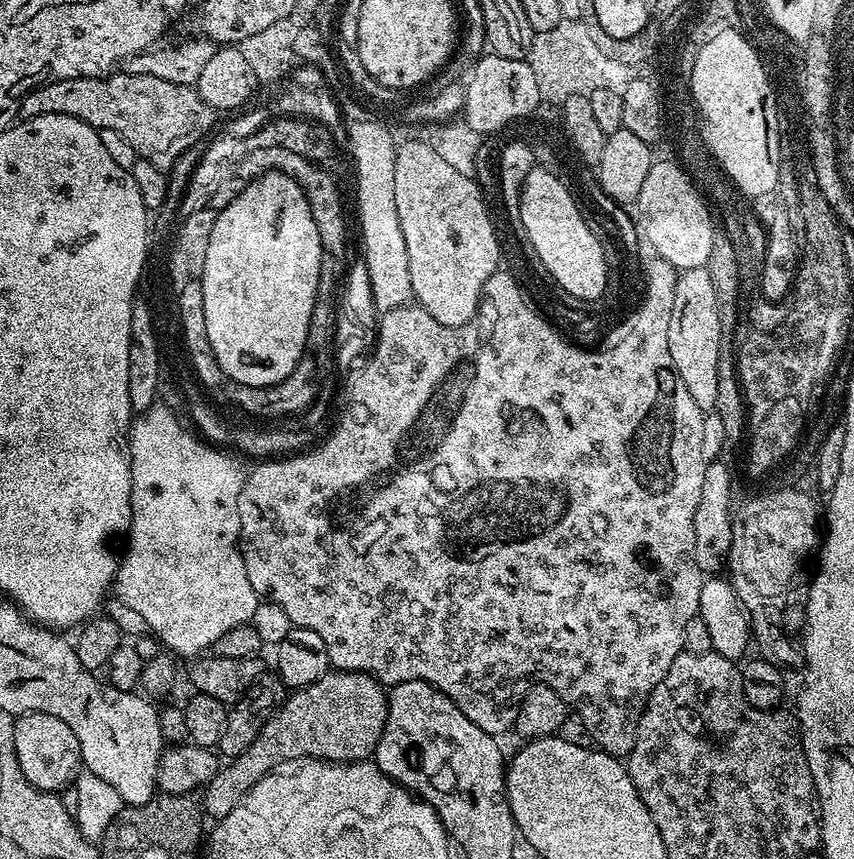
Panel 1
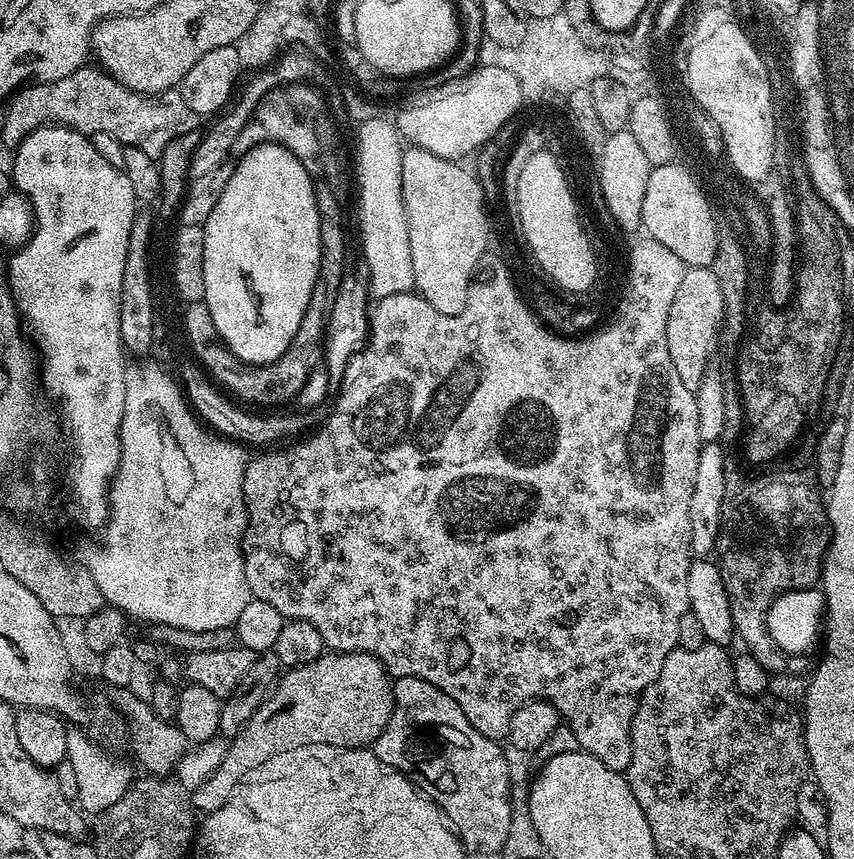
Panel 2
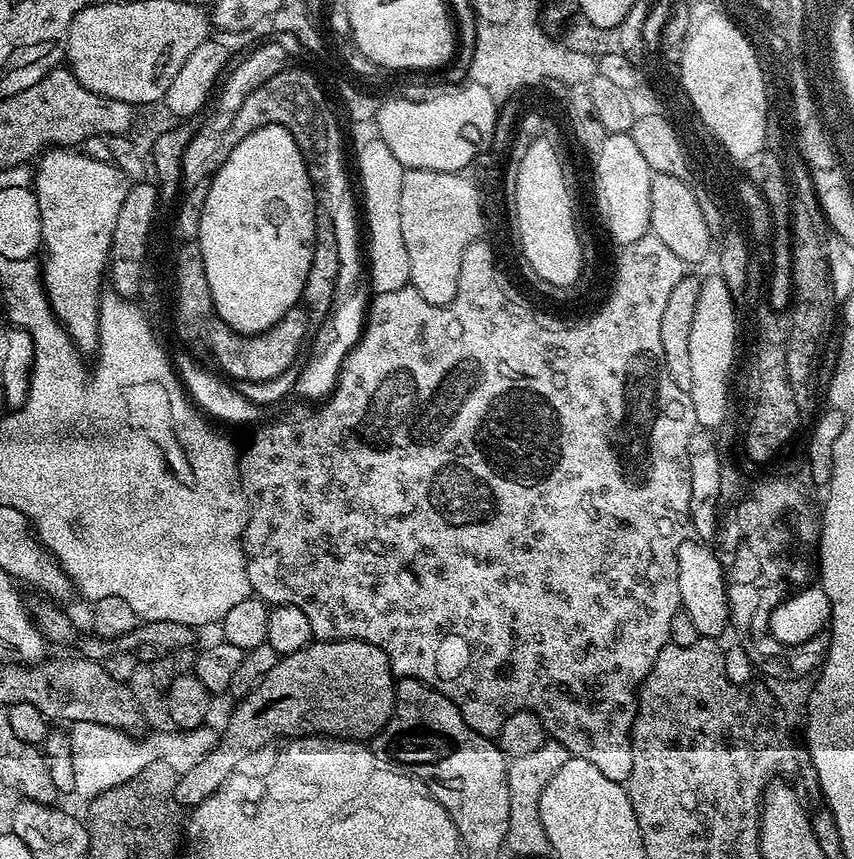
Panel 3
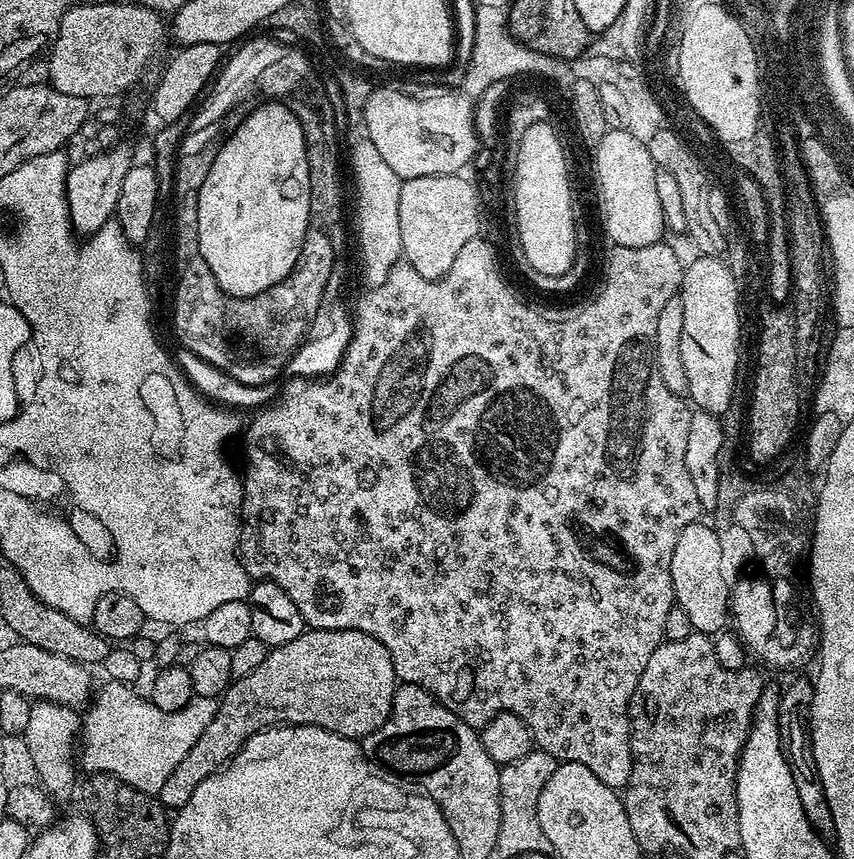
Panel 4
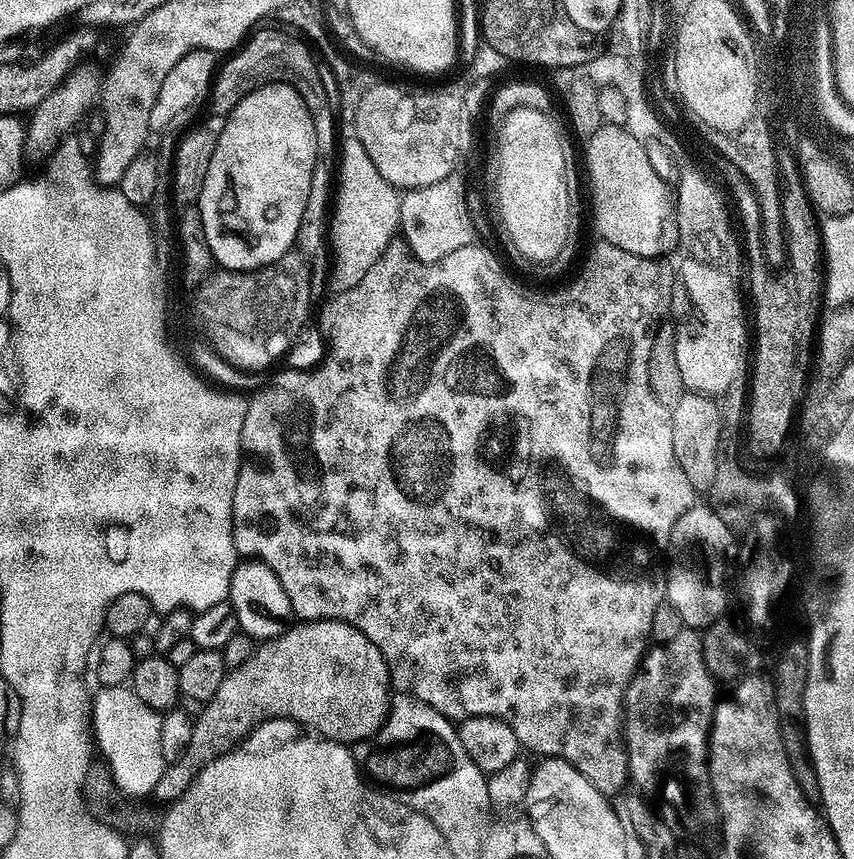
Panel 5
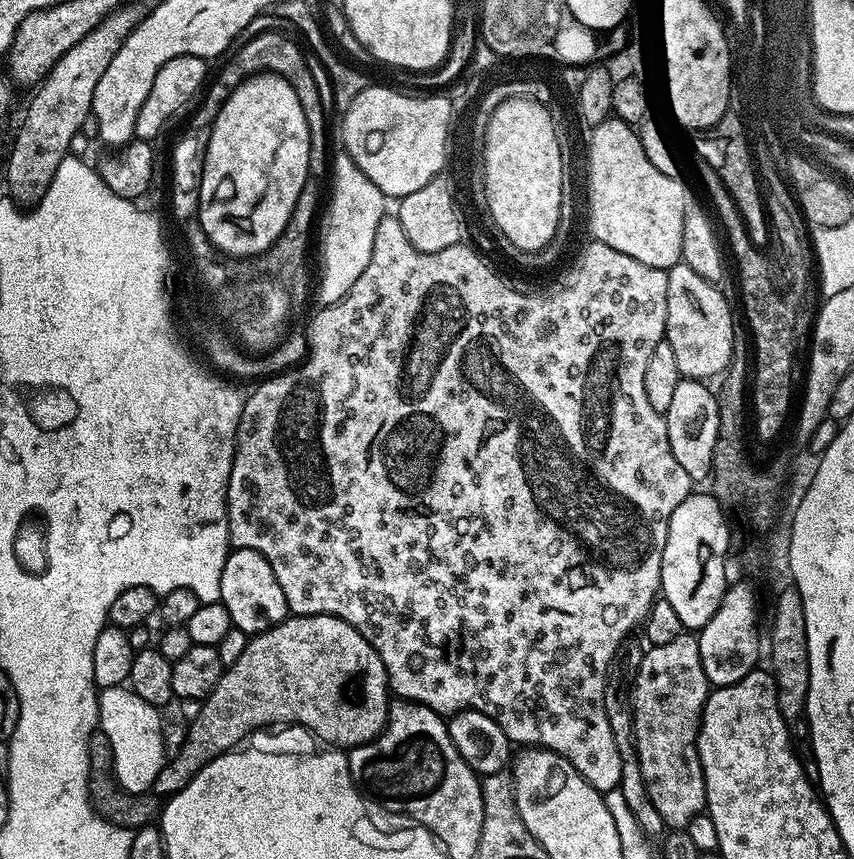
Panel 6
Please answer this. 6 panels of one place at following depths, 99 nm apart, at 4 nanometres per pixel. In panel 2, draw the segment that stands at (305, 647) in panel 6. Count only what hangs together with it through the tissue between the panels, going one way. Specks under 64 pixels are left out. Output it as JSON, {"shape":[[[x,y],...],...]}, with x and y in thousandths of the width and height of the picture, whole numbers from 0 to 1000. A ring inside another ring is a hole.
{"shape":[[[381,758],[378,764],[368,766],[368,771],[358,771],[358,775],[336,779],[323,794],[317,808],[297,827],[297,836],[288,841],[286,849],[270,858],[265,882],[255,891],[255,896],[237,910],[237,915],[224,919],[225,939],[231,946],[242,948],[265,938],[270,927],[292,907],[299,894],[308,892],[313,885],[328,880],[331,875],[342,875],[345,871],[370,871],[379,866],[385,871],[431,871],[439,867],[440,860],[452,850],[452,841],[457,841],[457,831],[461,827],[460,793],[454,781],[433,761],[423,759]]]}

